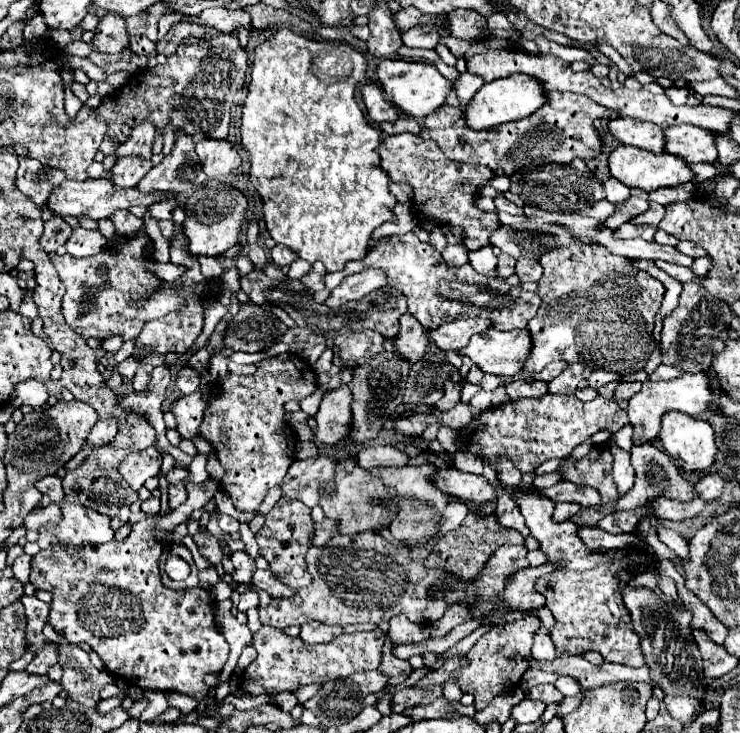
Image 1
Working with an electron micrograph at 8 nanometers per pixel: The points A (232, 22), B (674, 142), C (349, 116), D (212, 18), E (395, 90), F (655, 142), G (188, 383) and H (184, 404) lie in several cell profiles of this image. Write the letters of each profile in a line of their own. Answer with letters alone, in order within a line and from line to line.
A D
B
C
E
F
G
H

